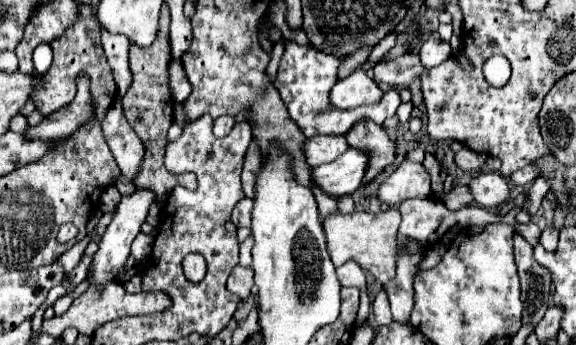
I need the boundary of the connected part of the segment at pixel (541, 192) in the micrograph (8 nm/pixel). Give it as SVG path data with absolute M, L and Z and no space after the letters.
M540 176L534 184L532 184L532 188L528 190L528 202L524 202L521 205L521 209L529 212L531 216L536 214L536 210L540 208L542 198L546 196L546 192L550 190L550 184L548 184L548 180L544 178L544 176Z

